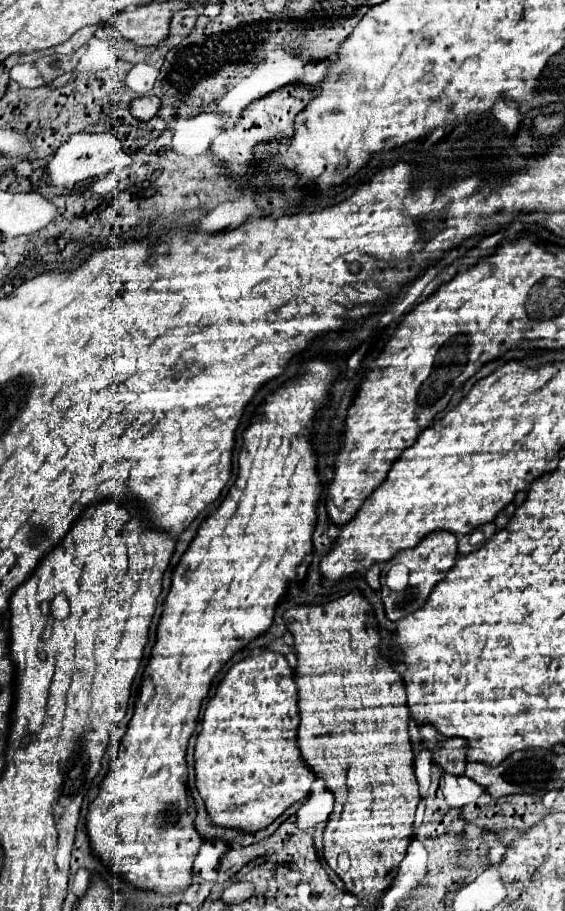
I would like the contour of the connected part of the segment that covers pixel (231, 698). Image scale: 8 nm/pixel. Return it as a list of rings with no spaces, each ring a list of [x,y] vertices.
[[[269,649],[259,655],[249,655],[235,663],[223,681],[217,685],[215,695],[207,703],[203,715],[203,729],[195,745],[195,785],[205,801],[213,825],[235,827],[243,831],[257,831],[273,823],[289,805],[309,795],[315,773],[303,765],[297,747],[297,685],[293,669],[281,653]]]

